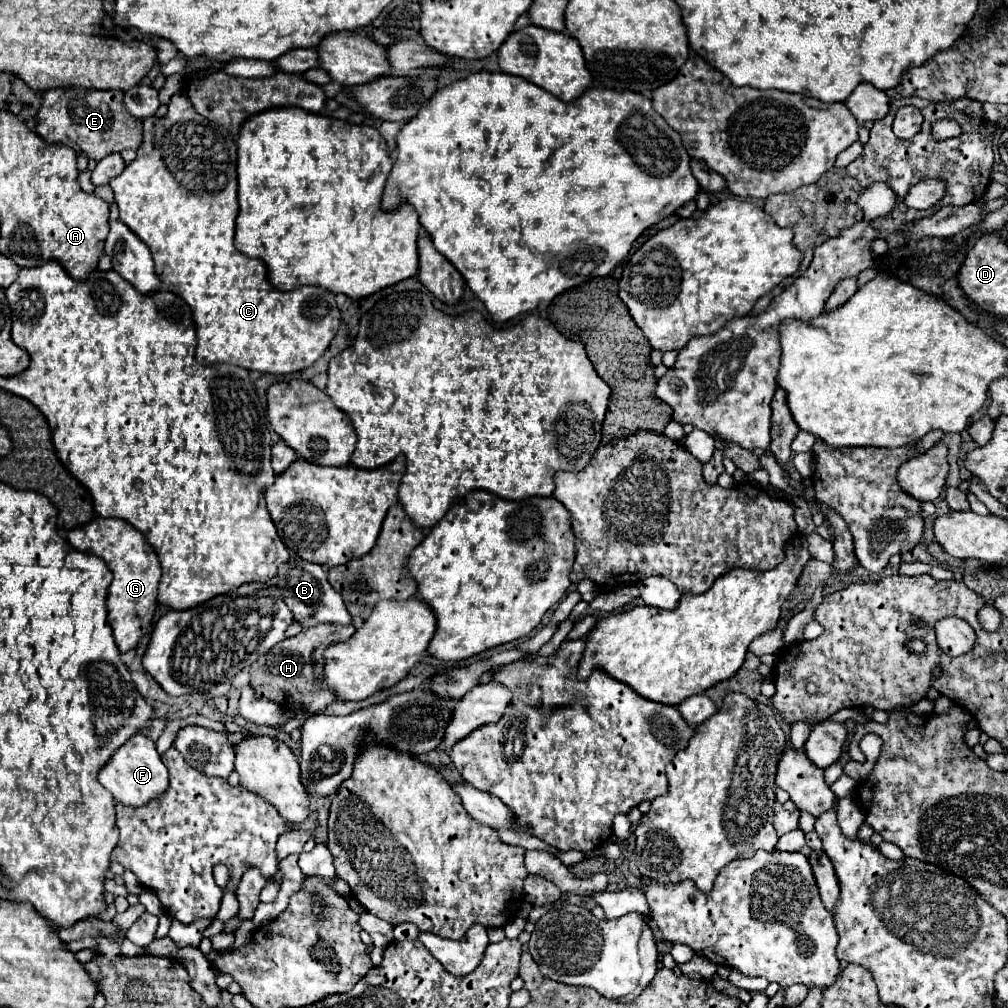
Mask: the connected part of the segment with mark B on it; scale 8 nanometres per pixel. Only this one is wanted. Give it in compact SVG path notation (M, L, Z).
M289 558L287 562L283 562L277 570L277 586L281 590L281 598L287 604L287 608L291 610L295 622L299 622L303 628L309 626L317 626L323 622L329 624L351 624L351 616L343 604L341 594L337 594L333 590L333 586L327 580L327 572L323 566L319 564L311 564L305 562L301 558Z

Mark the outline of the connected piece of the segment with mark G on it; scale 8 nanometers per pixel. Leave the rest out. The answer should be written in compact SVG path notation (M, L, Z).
M93 518L91 522L69 530L67 542L79 552L95 554L107 562L109 570L113 572L113 582L107 590L109 624L113 628L117 648L121 652L133 650L141 636L145 636L153 628L151 620L157 608L157 584L161 578L161 566L155 550L147 544L139 530L115 518Z

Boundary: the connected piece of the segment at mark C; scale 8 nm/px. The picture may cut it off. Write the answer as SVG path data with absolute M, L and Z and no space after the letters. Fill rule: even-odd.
M177 92L171 98L165 118L143 120L143 146L137 150L137 158L109 186L119 206L119 220L149 246L163 286L189 304L197 332L195 360L199 364L213 366L225 362L249 372L291 374L309 368L327 350L341 322L335 296L317 286L279 292L267 280L261 260L247 258L235 250L233 234L239 210L237 144L225 128L199 118L185 92Z

